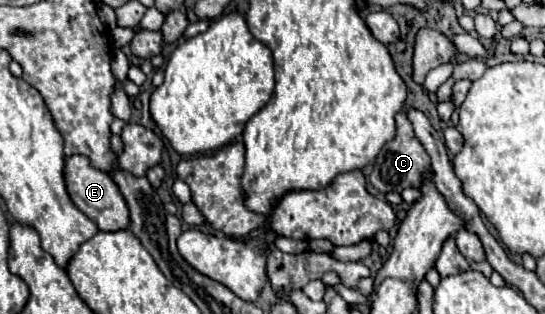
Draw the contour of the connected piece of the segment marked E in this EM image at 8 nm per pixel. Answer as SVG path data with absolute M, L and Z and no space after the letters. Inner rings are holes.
M85 155L65 157L65 185L75 207L83 211L101 231L119 231L129 227L129 209L119 187L115 187L115 181L105 171L91 167L91 161Z

